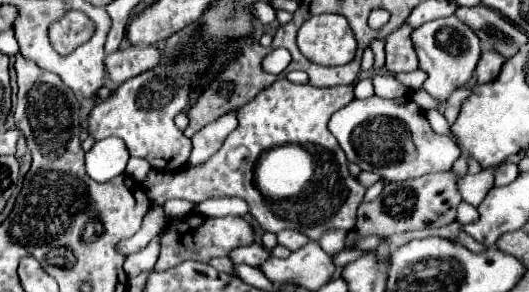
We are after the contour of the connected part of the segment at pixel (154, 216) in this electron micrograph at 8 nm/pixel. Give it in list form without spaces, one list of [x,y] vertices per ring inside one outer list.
[[[152,206],[148,210],[148,214],[144,216],[144,222],[142,222],[142,228],[132,236],[132,238],[126,238],[126,240],[120,240],[116,244],[116,250],[124,256],[132,254],[132,252],[138,252],[142,248],[146,248],[146,244],[158,234],[162,232],[162,228],[166,226],[166,216],[164,216],[164,208],[162,206]]]

